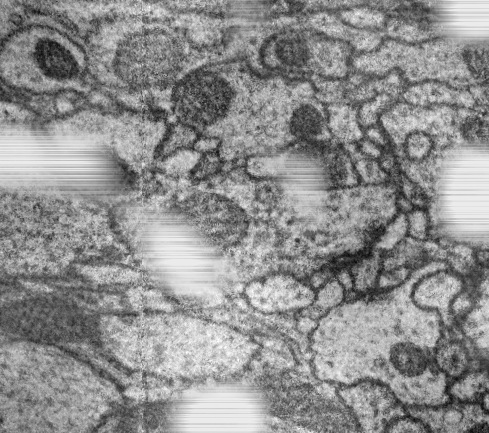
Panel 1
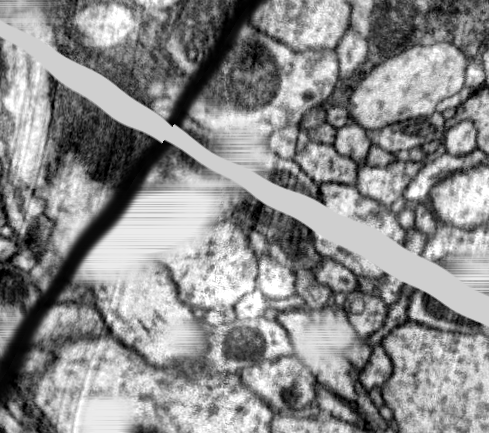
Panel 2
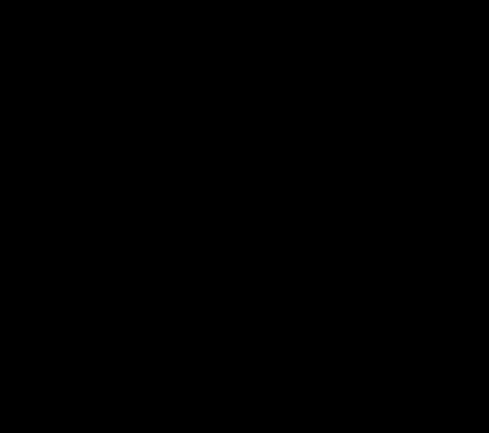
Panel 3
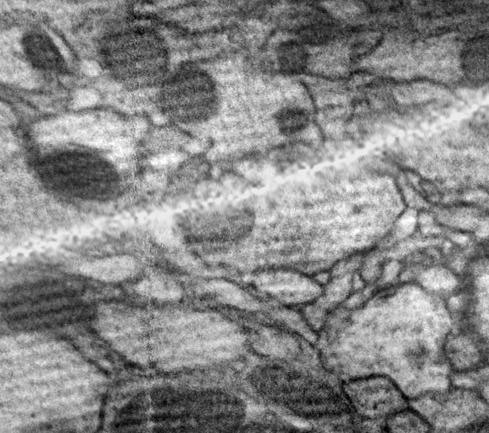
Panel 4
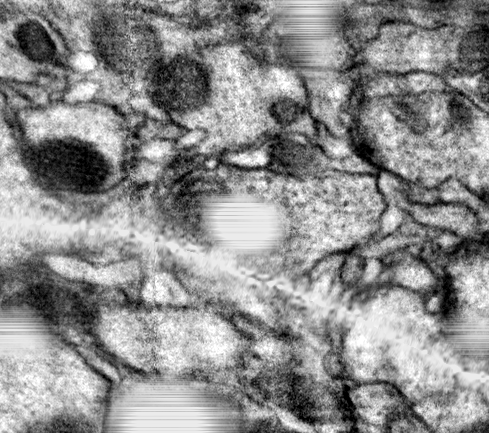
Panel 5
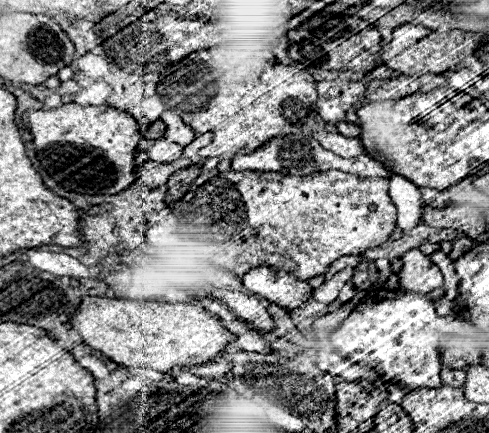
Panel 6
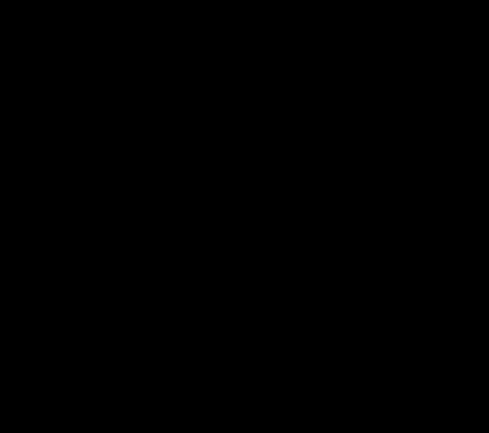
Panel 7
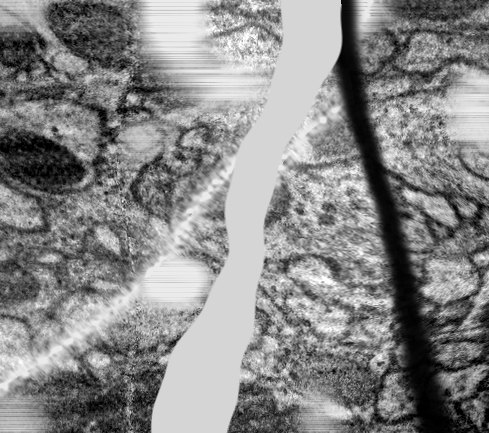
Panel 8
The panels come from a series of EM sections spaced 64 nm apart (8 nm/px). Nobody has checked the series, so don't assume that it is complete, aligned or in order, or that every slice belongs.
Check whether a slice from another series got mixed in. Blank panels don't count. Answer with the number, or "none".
2

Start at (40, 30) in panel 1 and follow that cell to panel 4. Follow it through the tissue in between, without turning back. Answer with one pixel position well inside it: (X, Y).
(26, 57)

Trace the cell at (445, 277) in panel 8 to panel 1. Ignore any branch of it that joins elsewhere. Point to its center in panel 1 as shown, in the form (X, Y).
(437, 292)

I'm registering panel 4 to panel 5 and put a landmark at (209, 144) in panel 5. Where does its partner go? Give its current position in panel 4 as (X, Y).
(214, 151)

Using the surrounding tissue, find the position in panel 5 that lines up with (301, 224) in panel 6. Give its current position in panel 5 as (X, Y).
(289, 221)

